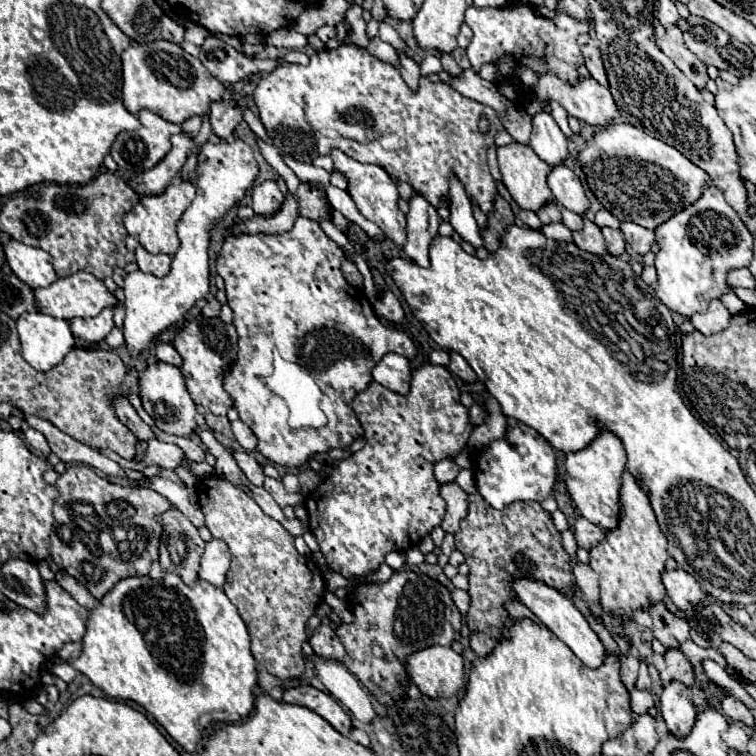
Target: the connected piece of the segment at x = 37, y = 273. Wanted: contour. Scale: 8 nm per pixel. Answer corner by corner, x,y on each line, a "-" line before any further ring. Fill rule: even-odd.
9,241
5,245
5,257
13,273
27,283
31,289
39,287
49,287
57,275
53,271
53,259
47,251
23,245
19,241

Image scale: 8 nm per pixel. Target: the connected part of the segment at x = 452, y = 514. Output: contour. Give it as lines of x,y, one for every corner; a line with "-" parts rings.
445,483
441,485
441,497
447,501
447,513
441,527
445,533
457,533
459,523
465,519
469,511
467,493
457,483

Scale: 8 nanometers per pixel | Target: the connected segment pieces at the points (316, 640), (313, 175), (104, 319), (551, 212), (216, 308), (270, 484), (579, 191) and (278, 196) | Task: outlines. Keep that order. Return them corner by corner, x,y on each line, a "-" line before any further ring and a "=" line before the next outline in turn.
321,625
321,627
313,633
313,637
309,639
309,643
311,643
311,647
313,647
313,651
315,651
317,657
335,659
335,661
339,661
339,663
341,663
343,657
345,657
345,649
343,649
341,641
337,639
337,635
335,635
335,631
333,631
331,627
=
281,155
281,157
283,157
283,161
295,171
295,175
297,175
301,181
321,181
323,185
327,183
329,173
327,173
325,169
317,169
317,167
313,167
313,165
307,165
307,163
299,163
299,161
295,161
295,159
289,157
289,155
=
105,307
97,317
91,319
71,319
71,333
89,343
103,341
111,329
113,329
113,311
109,307
=
557,203
545,205
537,215
539,215
539,219
541,219
543,225
545,223
559,223
561,221
561,213
559,213
559,205
=
209,297
203,305
201,305
201,311
205,317
217,317
219,311
221,311
221,303
215,299
215,297
=
265,477
265,485
263,487
273,495
273,499
279,503
279,507
285,507
285,505
297,507
303,501
303,495
301,493
287,493
285,487
283,487
283,483
277,481
277,479
=
565,165
551,169
549,189
553,191
555,201
565,209
571,209
579,215
585,215
585,211
591,207
591,201
585,195
581,179
=
263,181
253,189
253,211
259,217
269,217
273,213
277,213
283,205
285,197
279,191
275,181

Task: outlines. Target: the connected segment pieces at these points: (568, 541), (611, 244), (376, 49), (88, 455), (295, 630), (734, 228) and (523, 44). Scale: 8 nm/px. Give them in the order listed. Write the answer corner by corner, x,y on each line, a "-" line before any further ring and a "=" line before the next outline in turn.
567,529
565,533
561,534
561,537
562,537
562,545
566,553
569,553
569,555
571,555
571,559
573,559
573,563
577,565
577,563
579,563
579,561
577,561
577,555
576,555
578,546
576,544
573,531
571,531
571,529
=
603,227
601,231
603,231
603,237
605,237
605,241
607,241
607,249
609,249
611,255
617,257
617,255
625,253
625,237
623,237
623,233
621,233
619,229
=
375,37
375,39
371,39
371,41
369,41
367,51
369,51
373,57
377,57
377,59
381,59
381,61
387,61
387,63
391,63
391,65
395,65
395,67
399,67
397,51
395,51
389,43
381,41
379,37
=
23,413
23,415
25,415
25,421
27,421
33,429
41,431
41,433
47,437
47,441
49,441
49,445
51,445
51,451
53,451
61,461
67,461
67,463
71,463
71,461
87,463
87,465
95,467
97,471
101,471
101,473
105,473
105,475
127,479
127,473
125,473
125,469
123,469
119,463
115,463
115,461
103,457
101,453
97,453
95,449
91,449
91,447
87,447
87,445
75,441
75,439
69,437
67,433
59,431
59,429
57,429
53,423
49,423
47,419
41,419
41,417
29,415
29,413
=
205,477
197,487
197,495
207,529
215,539
225,541
233,555
231,569
227,573
227,583
223,589
249,627
251,651
255,661
275,677
299,677
305,671
305,659
301,653
301,645
307,639
305,623
315,613
317,603
325,595
325,581
321,569
315,565
315,561
311,561
295,549
293,537
283,529
279,521
265,515
253,497
249,497
229,481
221,477
=
707,187
697,203
673,215
669,221
655,229
659,253
655,255
657,269
657,287
655,295
675,313
683,317
691,317
693,313
705,313
711,299
719,299
725,293
731,293
727,283
727,273
739,267
749,267
753,261
753,237
733,207
725,201
723,193
717,187
=
509,3
503,7
475,7
471,5
465,13
465,23
473,31
473,39
467,47
467,57
475,73
479,73
483,63
497,63
503,55
511,55
517,65
529,67
535,75
555,75
569,85
579,83
579,65
585,63
577,37
589,33
589,21
579,21
567,13
555,9
555,17
547,19
537,15
535,7
529,3

